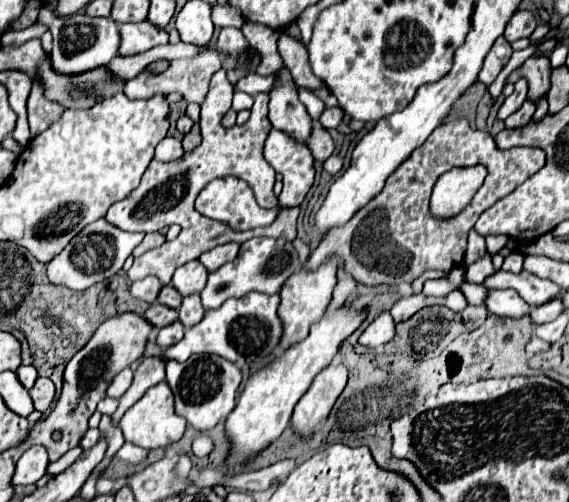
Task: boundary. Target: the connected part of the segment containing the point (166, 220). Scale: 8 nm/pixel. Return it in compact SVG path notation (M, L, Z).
M224 68L218 70L212 76L210 92L208 92L206 100L202 102L202 114L200 114L199 121L202 144L196 150L186 152L176 162L164 164L164 162L152 160L150 166L146 168L144 176L142 176L140 186L136 190L132 190L124 200L110 206L106 220L110 220L110 224L114 224L122 230L128 230L128 232L156 232L156 230L162 230L164 226L170 226L170 224L182 226L182 232L178 238L174 238L172 242L164 242L162 246L138 256L134 260L132 268L128 270L128 278L144 278L144 276L154 274L160 278L162 284L170 284L170 278L178 266L200 258L202 252L206 252L214 246L228 244L228 242L240 242L242 244L254 236L284 238L288 242L292 242L296 238L296 218L300 213L299 207L279 209L278 216L272 222L272 226L264 226L264 228L256 228L256 230L248 230L248 232L232 230L228 224L206 218L206 216L198 214L194 208L194 200L200 194L200 190L208 182L212 182L220 176L242 178L252 188L256 202L260 206L280 208L278 198L272 192L276 172L264 158L264 142L268 138L268 132L272 130L272 124L268 120L268 98L270 98L268 92L260 92L256 96L252 116L244 126L238 126L238 124L234 124L232 128L222 126L222 118L230 110L230 104L232 104L232 84L226 78L226 70Z

